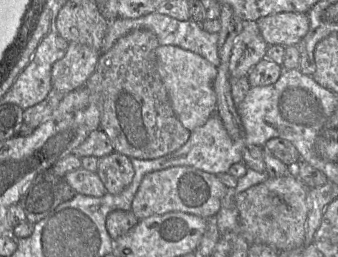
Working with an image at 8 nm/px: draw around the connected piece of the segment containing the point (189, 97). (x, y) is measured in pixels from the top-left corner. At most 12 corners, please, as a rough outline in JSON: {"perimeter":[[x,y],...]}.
{"perimeter":[[159,45],[158,73],[177,119],[190,132],[216,113],[218,67]]}

